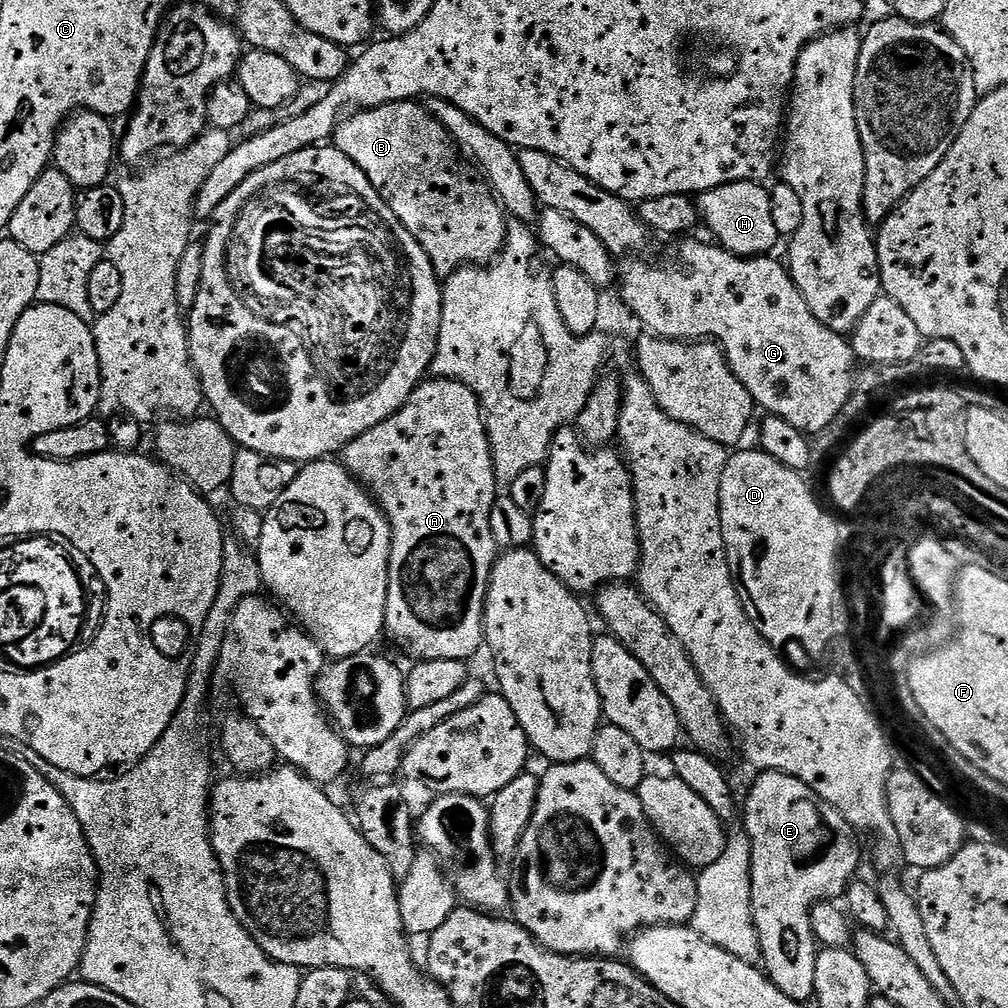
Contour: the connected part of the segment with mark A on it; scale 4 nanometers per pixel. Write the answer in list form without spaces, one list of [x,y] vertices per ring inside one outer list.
[[[425,378],[420,381],[420,385],[415,388],[410,394],[408,401],[400,407],[399,410],[390,418],[386,418],[386,422],[378,422],[378,426],[374,426],[370,430],[366,430],[366,434],[362,434],[358,438],[354,438],[342,449],[342,463],[344,469],[352,475],[353,478],[360,483],[360,487],[372,497],[380,506],[381,512],[384,513],[388,520],[388,525],[392,531],[392,545],[390,546],[390,566],[388,567],[388,593],[386,594],[386,614],[384,615],[384,632],[396,644],[401,644],[406,651],[413,657],[413,661],[419,662],[421,660],[463,660],[465,662],[471,661],[471,656],[475,654],[479,648],[485,647],[486,641],[484,639],[484,603],[488,597],[488,583],[490,582],[490,574],[492,568],[496,565],[498,559],[498,547],[494,540],[494,534],[491,532],[491,508],[494,506],[498,497],[498,485],[496,483],[496,475],[494,474],[494,462],[492,461],[492,447],[488,441],[488,431],[484,425],[484,412],[480,408],[480,400],[475,396],[468,387],[457,380],[441,380],[439,378]]]

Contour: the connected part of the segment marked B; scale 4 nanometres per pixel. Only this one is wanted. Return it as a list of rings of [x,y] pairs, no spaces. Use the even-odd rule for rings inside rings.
[[[402,100],[353,111],[341,119],[334,133],[334,145],[370,178],[374,190],[378,190],[402,226],[406,226],[422,250],[426,250],[437,276],[447,278],[462,267],[483,266],[495,260],[504,249],[509,217],[496,199],[491,184],[475,163],[460,157],[457,141],[423,103]]]

